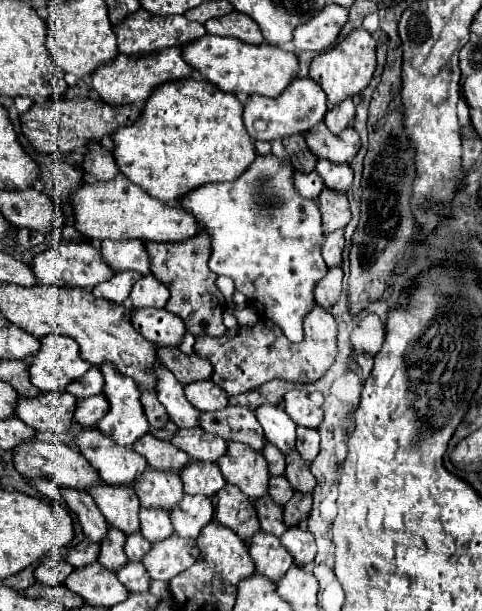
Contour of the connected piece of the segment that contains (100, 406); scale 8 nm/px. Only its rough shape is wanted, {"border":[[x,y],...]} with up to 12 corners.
{"border":[[103,394],[79,400],[75,420],[93,428],[107,414]]}

